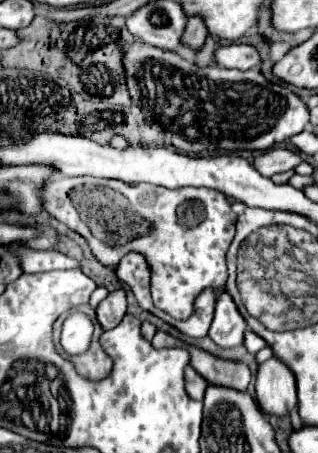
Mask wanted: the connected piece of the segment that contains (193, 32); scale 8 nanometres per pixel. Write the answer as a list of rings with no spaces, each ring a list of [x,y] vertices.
[[[190,16],[188,18],[188,28],[186,28],[186,42],[192,44],[192,46],[200,46],[206,42],[206,36],[208,36],[208,30],[204,28],[204,20],[200,20],[200,16]]]

